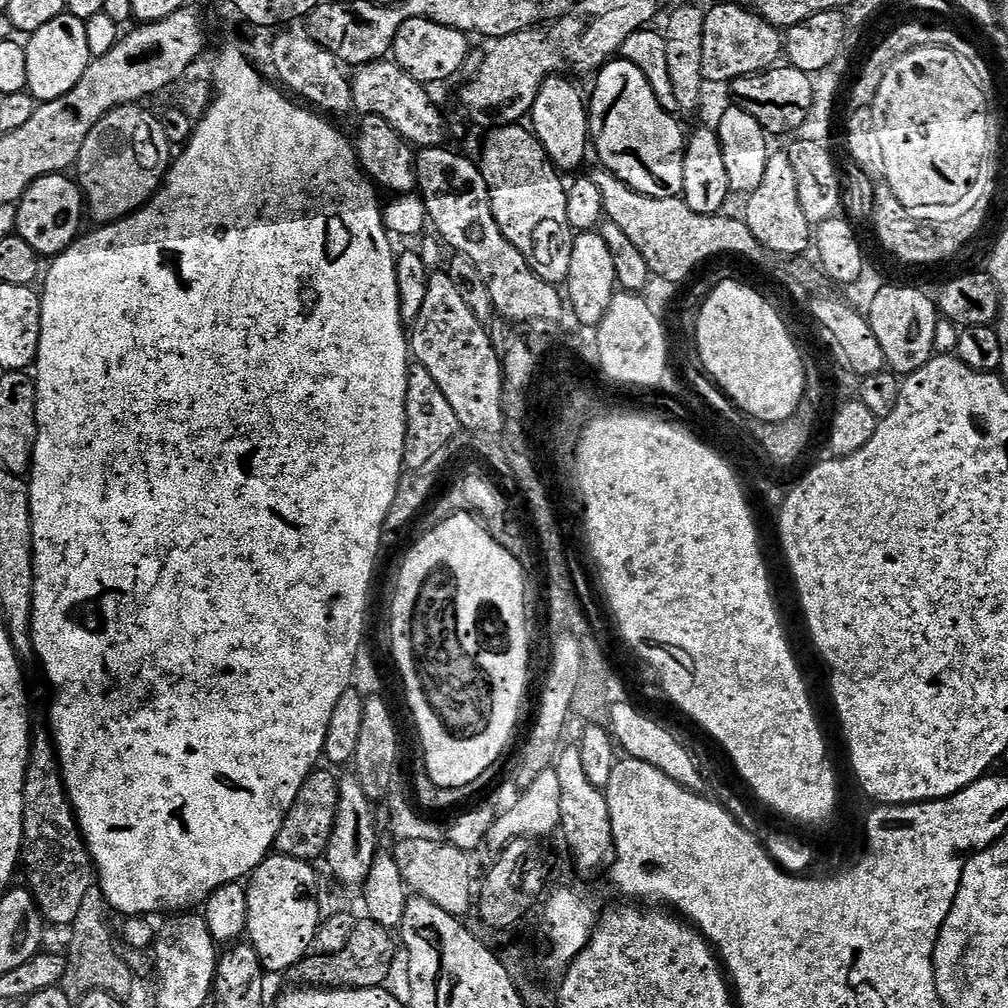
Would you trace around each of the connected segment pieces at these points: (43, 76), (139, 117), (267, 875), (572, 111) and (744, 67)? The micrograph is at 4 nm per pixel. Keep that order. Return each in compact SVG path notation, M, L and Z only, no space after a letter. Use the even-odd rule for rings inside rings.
M67 14L46 22L38 31L31 33L26 40L27 91L38 102L62 98L78 86L78 78L86 74L90 61L90 46L86 46L86 26L84 21Z
M139 103L123 104L121 108L103 116L98 126L90 130L80 151L80 158L74 165L74 172L90 216L93 216L96 222L123 220L137 208L147 204L163 184L173 159L174 146L166 138L166 130L162 130L162 122L155 111L147 112Z
M269 854L247 881L247 939L269 973L284 972L296 967L313 951L322 913L316 897L316 872L307 860Z
M553 74L544 81L532 107L531 120L531 131L536 133L536 139L561 173L574 171L590 152L590 117L585 93L583 96L564 74Z
M716 4L707 9L702 34L702 70L705 81L727 85L742 76L752 76L777 63L782 56L782 32L751 7Z

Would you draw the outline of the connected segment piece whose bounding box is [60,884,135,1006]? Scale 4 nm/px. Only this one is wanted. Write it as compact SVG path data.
M93 885L78 908L78 915L70 925L70 946L66 951L66 974L60 983L63 993L73 1006L78 1006L90 993L109 992L120 999L129 999L134 988L134 976L127 962L118 954L114 934L108 922L110 909L99 885Z

